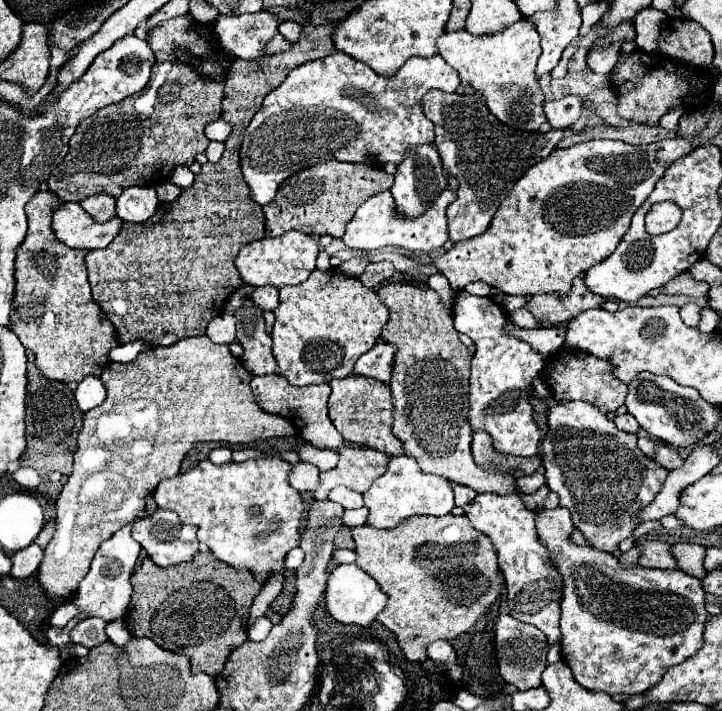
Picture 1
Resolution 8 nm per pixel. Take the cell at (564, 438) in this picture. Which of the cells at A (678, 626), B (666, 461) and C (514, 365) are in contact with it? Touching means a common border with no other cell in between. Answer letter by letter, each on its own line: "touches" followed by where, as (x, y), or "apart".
A: touches (570, 514)
B: touches (661, 465)
C: touches (539, 445)

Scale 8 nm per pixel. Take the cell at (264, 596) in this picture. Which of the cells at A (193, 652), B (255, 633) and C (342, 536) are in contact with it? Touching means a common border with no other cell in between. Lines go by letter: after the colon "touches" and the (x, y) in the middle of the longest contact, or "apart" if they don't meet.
A: touches (252, 602)
B: touches (257, 618)
C: apart

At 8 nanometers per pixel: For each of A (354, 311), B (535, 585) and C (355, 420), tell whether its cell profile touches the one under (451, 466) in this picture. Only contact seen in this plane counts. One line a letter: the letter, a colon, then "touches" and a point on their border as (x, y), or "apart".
A: touches (386, 309)
B: touches (507, 495)
C: touches (392, 420)

